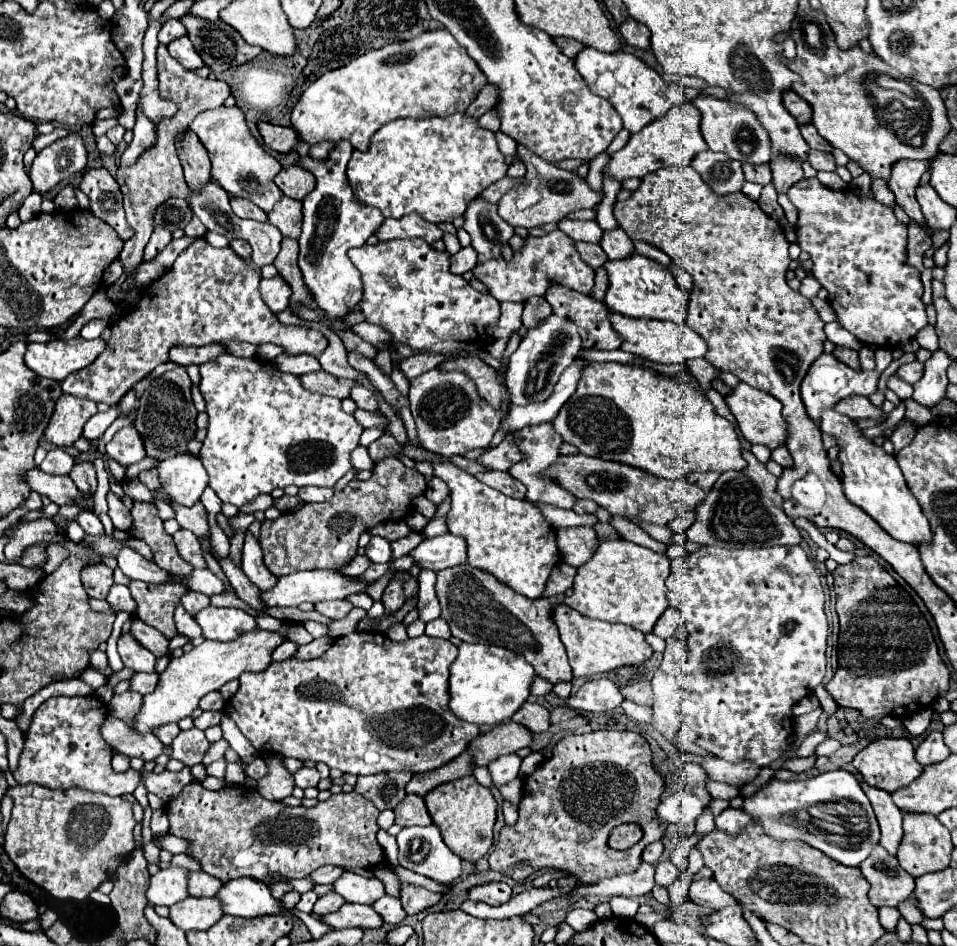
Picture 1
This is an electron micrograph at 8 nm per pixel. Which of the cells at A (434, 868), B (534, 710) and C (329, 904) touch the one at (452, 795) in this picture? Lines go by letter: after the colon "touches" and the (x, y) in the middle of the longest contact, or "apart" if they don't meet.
A: touches (445, 843)
B: apart
C: apart

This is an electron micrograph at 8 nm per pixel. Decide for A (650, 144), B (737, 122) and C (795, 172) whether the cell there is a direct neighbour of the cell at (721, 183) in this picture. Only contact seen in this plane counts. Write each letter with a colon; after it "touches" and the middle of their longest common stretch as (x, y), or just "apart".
A: touches (697, 154)
B: touches (726, 155)
C: apart

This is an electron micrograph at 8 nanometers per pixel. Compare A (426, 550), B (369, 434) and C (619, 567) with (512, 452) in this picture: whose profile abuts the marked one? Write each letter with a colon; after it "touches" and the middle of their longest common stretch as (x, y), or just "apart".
A: apart
B: apart
C: apart

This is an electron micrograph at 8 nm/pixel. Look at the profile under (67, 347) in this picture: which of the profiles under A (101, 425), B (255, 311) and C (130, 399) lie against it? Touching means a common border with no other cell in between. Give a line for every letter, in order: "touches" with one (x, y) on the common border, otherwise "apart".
A: apart
B: touches (87, 366)
C: apart

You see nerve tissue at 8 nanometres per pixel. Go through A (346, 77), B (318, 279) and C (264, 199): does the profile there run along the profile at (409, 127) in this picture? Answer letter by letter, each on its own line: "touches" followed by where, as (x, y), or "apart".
A: touches (406, 117)
B: touches (354, 193)
C: apart

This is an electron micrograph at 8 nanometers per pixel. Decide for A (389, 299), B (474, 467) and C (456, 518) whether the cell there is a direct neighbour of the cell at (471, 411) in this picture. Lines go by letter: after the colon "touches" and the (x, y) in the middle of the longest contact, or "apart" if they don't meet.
A: touches (475, 385)
B: touches (455, 454)
C: touches (439, 455)

